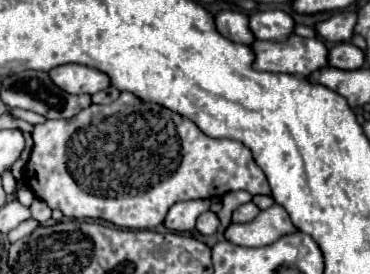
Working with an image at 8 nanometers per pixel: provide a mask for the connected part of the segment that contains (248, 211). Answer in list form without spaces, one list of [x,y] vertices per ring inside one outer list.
[[[250,201],[250,203],[240,205],[240,207],[234,211],[232,221],[234,221],[234,223],[248,223],[248,221],[252,221],[258,213],[260,213],[260,209]]]

